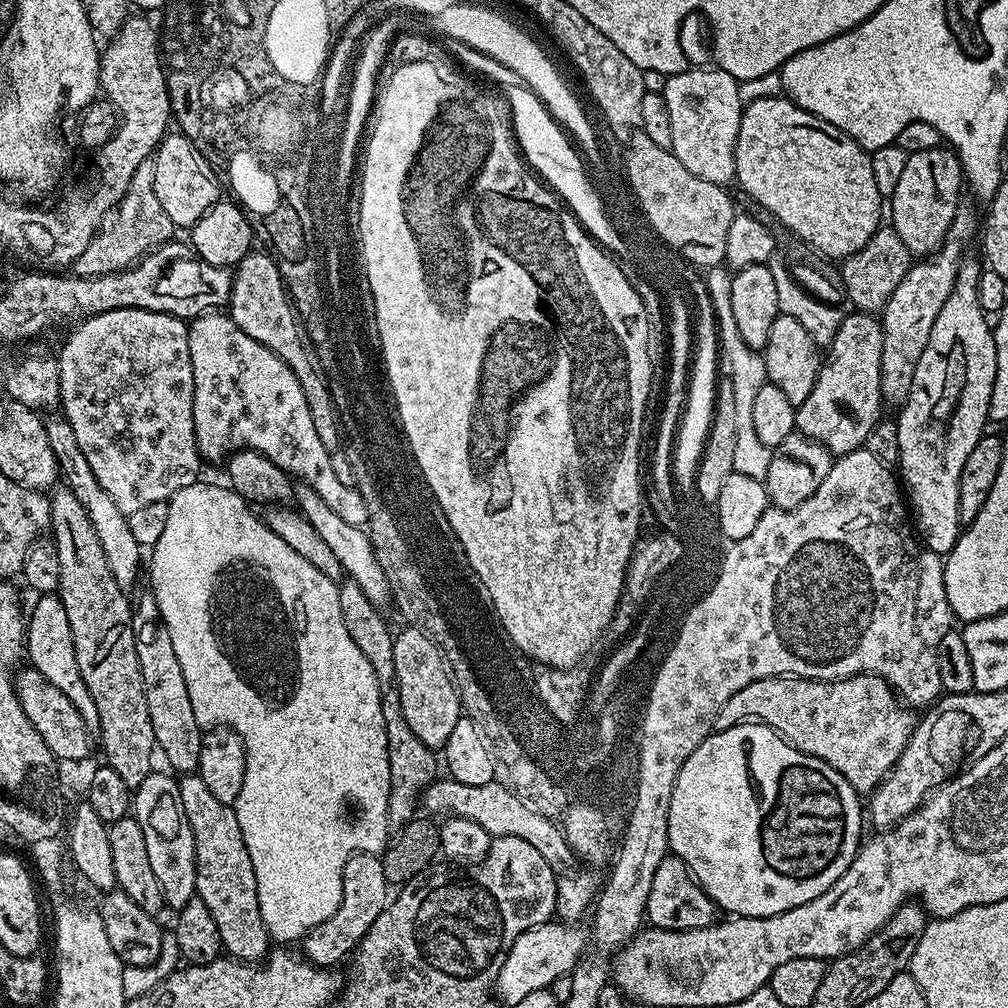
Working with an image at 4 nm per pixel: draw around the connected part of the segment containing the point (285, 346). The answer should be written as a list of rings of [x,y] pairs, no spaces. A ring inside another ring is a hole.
[[[253,250],[235,265],[232,293],[226,305],[226,312],[237,326],[246,330],[250,338],[254,338],[254,342],[262,342],[262,346],[278,354],[278,358],[282,358],[282,362],[286,362],[286,366],[294,370],[306,394],[310,414],[314,418],[314,431],[318,434],[322,446],[326,446],[326,450],[331,454],[340,448],[335,434],[335,424],[332,422],[331,408],[328,406],[327,396],[324,395],[319,376],[312,371],[312,365],[304,355],[304,349],[300,347],[299,336],[296,336],[296,328],[293,328],[292,316],[289,315],[288,307],[284,303],[284,295],[281,291],[284,279],[280,273],[279,263],[267,251],[264,252]]]

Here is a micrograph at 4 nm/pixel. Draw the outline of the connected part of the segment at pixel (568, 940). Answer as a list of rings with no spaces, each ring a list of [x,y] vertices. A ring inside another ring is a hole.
[[[568,922],[539,924],[518,934],[496,979],[495,995],[505,1005],[514,1006],[522,1002],[526,994],[534,994],[534,990],[551,988],[554,978],[562,978],[575,970],[576,964],[586,952],[584,940],[586,944],[585,929],[583,932],[580,926],[573,926]]]

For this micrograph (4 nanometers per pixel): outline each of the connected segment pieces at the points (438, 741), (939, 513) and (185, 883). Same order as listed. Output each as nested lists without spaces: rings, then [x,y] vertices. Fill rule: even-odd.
[[[404,626],[392,637],[394,642],[394,687],[400,694],[402,714],[410,730],[414,730],[426,746],[443,749],[454,726],[462,719],[460,693],[446,667],[444,655],[438,645],[421,627]]]
[[[987,315],[981,320],[937,320],[934,321],[936,342],[926,342],[922,358],[914,370],[914,382],[910,382],[910,394],[895,417],[898,426],[898,476],[902,481],[902,492],[910,509],[910,520],[915,535],[921,544],[932,552],[947,554],[952,551],[962,531],[958,514],[958,482],[970,450],[985,435],[984,424],[989,423],[990,394],[994,390],[996,373],[996,348],[990,344],[990,320]]]
[[[152,771],[146,782],[135,788],[130,812],[135,816],[138,826],[142,826],[150,867],[158,878],[158,886],[162,886],[164,903],[169,909],[178,910],[196,896],[196,847],[194,830],[190,830],[190,822],[182,810],[179,779],[164,772]]]

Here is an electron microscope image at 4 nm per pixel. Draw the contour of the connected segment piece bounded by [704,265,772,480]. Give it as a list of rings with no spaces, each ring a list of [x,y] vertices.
[[[716,265],[706,273],[706,283],[704,289],[709,295],[714,314],[717,320],[717,331],[719,333],[719,349],[724,357],[725,363],[728,362],[728,375],[733,383],[734,410],[737,411],[737,449],[734,450],[734,472],[745,474],[748,478],[764,480],[766,472],[770,468],[770,458],[772,451],[763,446],[757,440],[754,431],[754,418],[751,412],[754,411],[755,396],[761,390],[761,386],[767,383],[765,374],[765,362],[763,355],[742,341],[742,336],[735,325],[734,310],[731,309],[731,291],[733,289],[733,275],[725,265]]]

